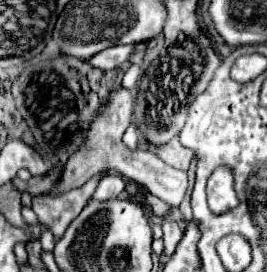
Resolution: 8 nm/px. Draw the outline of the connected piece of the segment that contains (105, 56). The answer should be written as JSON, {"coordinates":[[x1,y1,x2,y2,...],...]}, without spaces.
{"coordinates":[[109,46,107,50,101,50,99,54,95,54,95,56,91,56,87,62,93,66,93,68,97,68,97,70,113,70,113,68,117,68,117,66,121,66,125,60,129,60,131,58,131,54,133,54,133,48,135,46]]}

